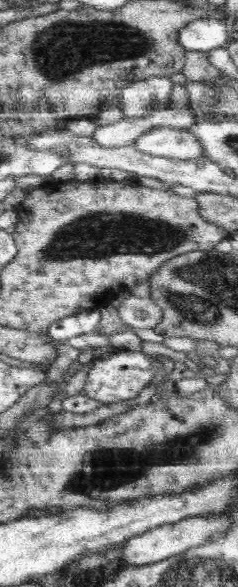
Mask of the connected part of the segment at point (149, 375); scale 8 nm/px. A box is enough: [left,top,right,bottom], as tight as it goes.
[84,349,154,404]

